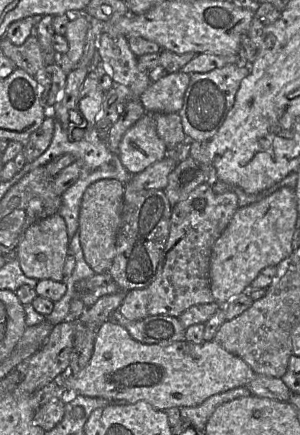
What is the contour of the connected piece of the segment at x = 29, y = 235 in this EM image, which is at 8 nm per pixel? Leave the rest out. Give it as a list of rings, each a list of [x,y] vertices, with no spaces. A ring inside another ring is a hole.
[[[54,214],[31,225],[16,249],[16,258],[19,260],[23,273],[27,277],[36,280],[63,281],[65,278],[64,263],[69,249],[69,240],[65,220],[59,214]]]

